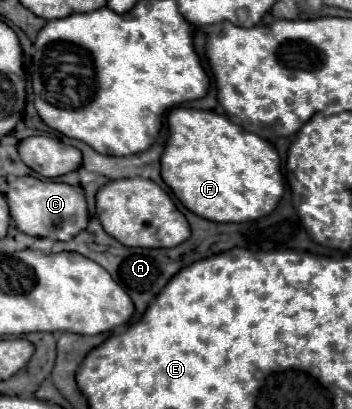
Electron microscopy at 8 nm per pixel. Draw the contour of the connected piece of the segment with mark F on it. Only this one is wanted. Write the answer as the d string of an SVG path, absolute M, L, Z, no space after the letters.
M178 106L168 112L166 120L170 136L160 158L160 174L166 186L190 212L212 222L248 222L276 208L284 194L284 178L280 172L280 156L268 140L262 140L254 132L246 132L242 126L212 110Z

